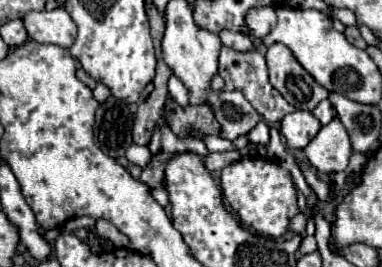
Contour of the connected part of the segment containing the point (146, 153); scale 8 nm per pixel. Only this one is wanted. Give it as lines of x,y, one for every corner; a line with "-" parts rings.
130,145
128,147
128,153
126,153
126,159
132,161
134,165
138,165
140,169
144,169
148,165
148,161
152,159
152,153
148,147
140,147
140,145

